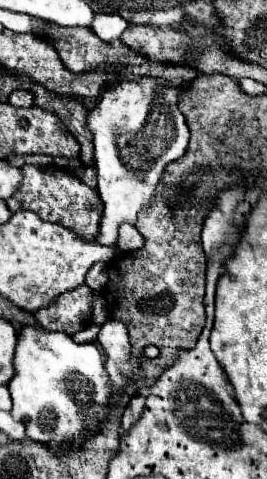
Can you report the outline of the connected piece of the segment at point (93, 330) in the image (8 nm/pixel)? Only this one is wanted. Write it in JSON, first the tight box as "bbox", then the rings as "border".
{"bbox":[73,324,101,344],"border":[[[91,324],[91,326],[83,328],[81,332],[75,332],[75,334],[73,334],[73,340],[75,340],[75,342],[81,342],[81,344],[83,344],[83,342],[93,342],[93,340],[97,338],[99,330],[101,330],[101,328],[99,328],[97,324]]]}

